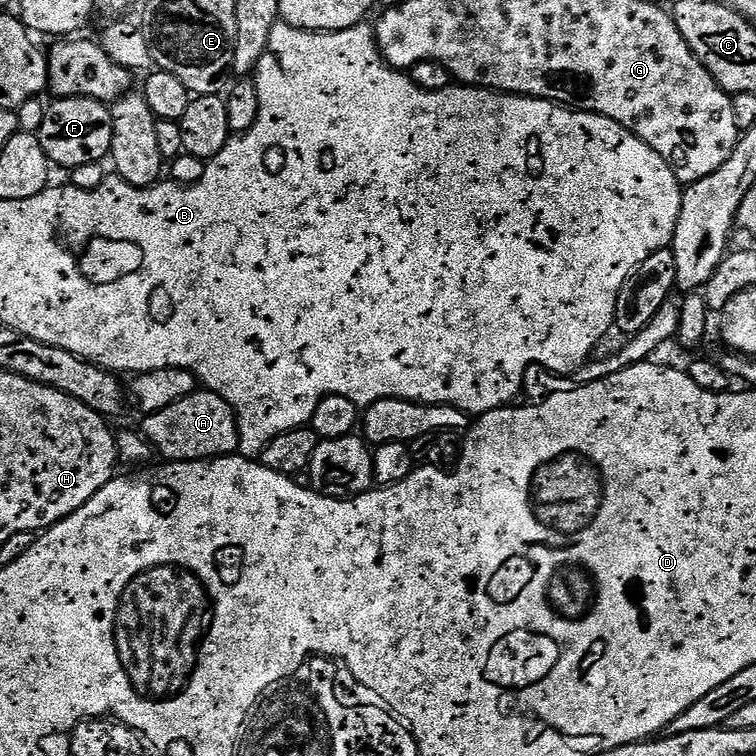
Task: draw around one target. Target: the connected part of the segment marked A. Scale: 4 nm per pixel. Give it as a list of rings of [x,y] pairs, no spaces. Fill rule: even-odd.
[[[198,390],[193,396],[187,396],[182,402],[174,402],[174,406],[166,406],[166,410],[143,417],[143,435],[157,453],[164,455],[168,462],[182,460],[214,460],[218,456],[231,456],[240,447],[240,427],[236,421],[236,412],[218,394],[207,390]]]

